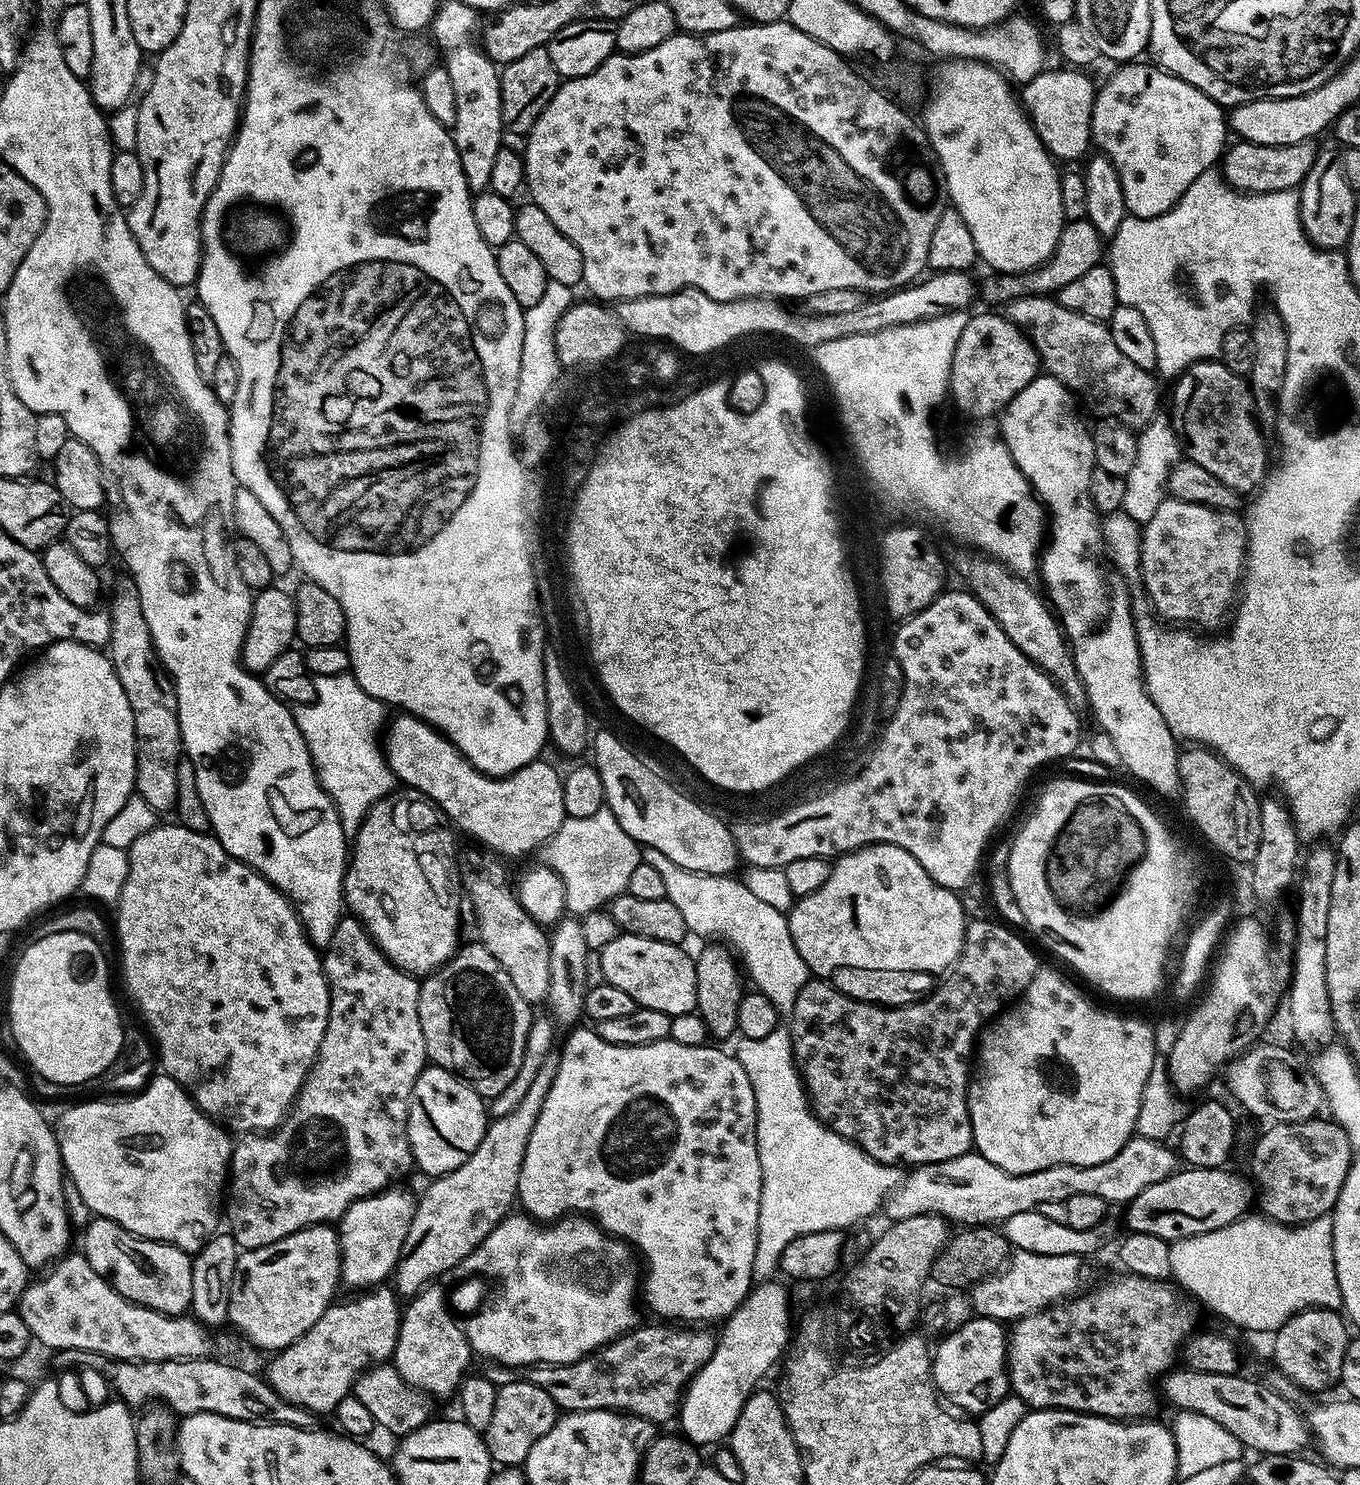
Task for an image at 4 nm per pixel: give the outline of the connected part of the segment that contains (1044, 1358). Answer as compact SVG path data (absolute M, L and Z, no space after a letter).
M1119 1275L1102 1281L1097 1288L1081 1291L1067 1302L1023 1316L1011 1325L1007 1333L1008 1383L1011 1391L1022 1398L1029 1409L1061 1408L1111 1420L1134 1421L1155 1417L1158 1392L1152 1389L1152 1379L1173 1371L1184 1337L1192 1335L1197 1327L1197 1305L1171 1283Z

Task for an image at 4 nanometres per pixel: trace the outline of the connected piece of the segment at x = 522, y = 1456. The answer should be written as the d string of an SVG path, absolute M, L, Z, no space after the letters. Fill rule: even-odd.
M531 1379L512 1380L509 1384L501 1383L496 1389L494 1398L494 1414L490 1426L482 1433L488 1453L496 1466L520 1466L534 1450L534 1442L542 1438L554 1426L558 1419L556 1403L542 1390L542 1386L532 1383ZM524 1398L530 1400L530 1404L518 1404Z

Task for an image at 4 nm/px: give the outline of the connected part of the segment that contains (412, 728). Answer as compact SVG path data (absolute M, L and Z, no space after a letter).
M396 714L393 720L391 717L387 721L382 732L382 751L393 777L399 783L401 780L402 783L409 784L413 793L431 800L457 829L460 827L466 835L473 836L477 845L501 857L524 856L535 848L543 849L565 820L562 806L564 782L561 773L556 773L544 758L533 760L509 776L487 776L485 772L479 772L439 730L431 728L418 717L407 714Z

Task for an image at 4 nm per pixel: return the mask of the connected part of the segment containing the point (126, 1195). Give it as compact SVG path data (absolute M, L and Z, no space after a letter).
M157 1074L144 1092L132 1096L129 1100L88 1100L85 1104L76 1104L68 1108L60 1116L60 1121L55 1121L54 1131L56 1141L60 1147L60 1160L64 1164L64 1170L69 1181L77 1188L77 1193L82 1196L83 1202L89 1208L92 1216L110 1218L118 1222L126 1231L136 1236L145 1236L147 1240L161 1240L164 1244L173 1244L189 1254L199 1252L201 1246L217 1235L219 1226L222 1224L222 1201L226 1196L226 1181L230 1176L230 1165L232 1162L232 1150L234 1140L225 1129L221 1128L215 1120L201 1110L189 1096L187 1090L178 1082L174 1082L168 1076Z

